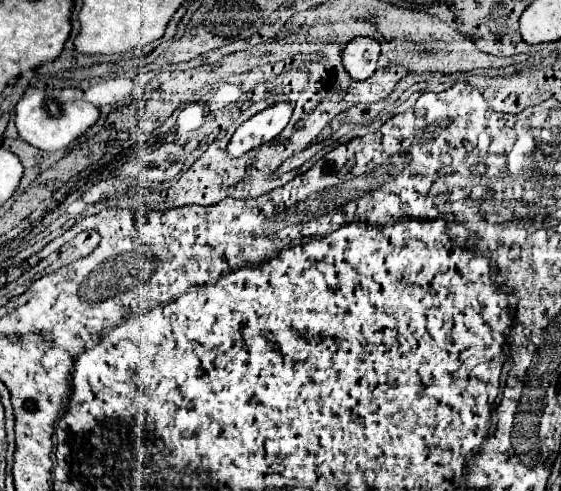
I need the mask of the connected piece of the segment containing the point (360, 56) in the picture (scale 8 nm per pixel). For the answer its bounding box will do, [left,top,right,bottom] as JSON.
[341,36,379,80]

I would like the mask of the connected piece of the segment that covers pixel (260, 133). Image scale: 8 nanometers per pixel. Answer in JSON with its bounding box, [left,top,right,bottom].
[227,102,293,158]

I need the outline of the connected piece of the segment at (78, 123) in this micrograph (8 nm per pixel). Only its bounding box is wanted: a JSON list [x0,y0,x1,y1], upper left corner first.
[15,88,99,152]

